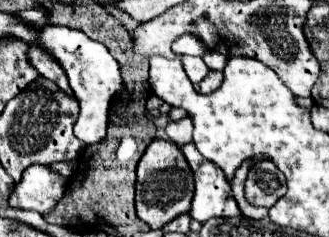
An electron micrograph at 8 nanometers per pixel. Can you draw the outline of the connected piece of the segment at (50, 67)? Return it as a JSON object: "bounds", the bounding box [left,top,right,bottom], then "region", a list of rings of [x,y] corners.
{"bounds":[28,47,74,97],"region":[[[30,47],[28,57],[30,57],[30,63],[38,69],[38,73],[40,73],[42,77],[48,77],[48,79],[54,81],[66,95],[72,95],[72,97],[74,97],[74,93],[72,93],[72,89],[70,89],[70,85],[68,85],[68,79],[66,79],[66,75],[64,75],[64,69],[60,69],[60,65],[56,63],[56,59],[48,59],[48,55],[44,55],[44,51],[36,51],[36,47]]]}

